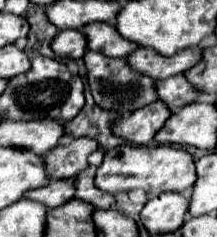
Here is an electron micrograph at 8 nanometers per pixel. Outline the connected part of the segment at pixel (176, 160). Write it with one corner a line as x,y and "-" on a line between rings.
120,144
104,156
104,162
96,172
96,186
110,194
130,192
134,188
144,188
146,192
152,192
156,188
186,192
194,186
194,178
198,178
194,164
196,164
194,156
182,148
174,148
166,144
158,144
158,146

